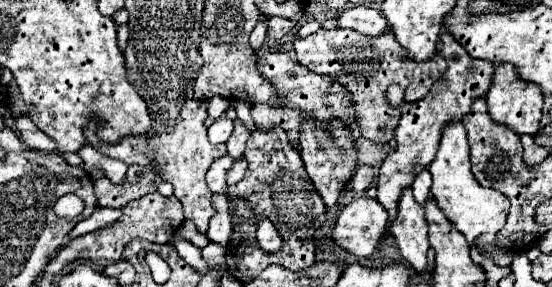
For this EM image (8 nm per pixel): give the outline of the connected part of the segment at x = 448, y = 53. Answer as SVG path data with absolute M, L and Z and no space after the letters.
M443 30L441 34L441 56L447 60L447 70L443 76L433 84L429 94L419 102L407 102L403 106L403 116L399 120L399 126L395 130L397 148L393 154L389 154L379 170L377 178L377 200L383 204L383 208L389 212L389 220L397 214L397 202L401 196L401 190L411 186L415 174L421 170L417 166L429 166L435 158L435 152L439 148L439 140L443 134L443 128L451 122L459 122L471 108L473 100L479 96L485 96L493 82L495 64L489 64L489 60L473 60L457 40L453 40L453 34Z

